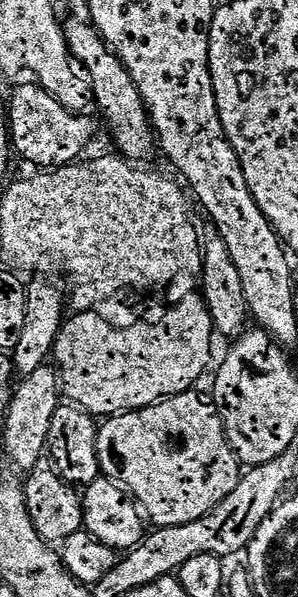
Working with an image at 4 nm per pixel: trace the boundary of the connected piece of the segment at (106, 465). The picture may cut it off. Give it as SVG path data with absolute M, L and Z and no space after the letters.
M196 392L179 393L132 413L117 413L107 418L98 429L101 470L118 478L119 484L136 498L147 520L156 527L194 523L194 519L202 519L214 507L221 505L240 483L242 468L228 442L224 421L216 410L217 402Z

